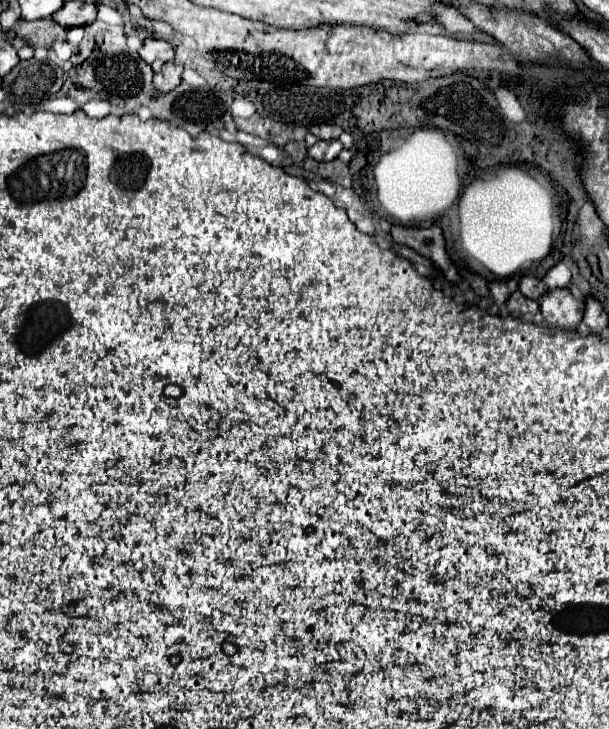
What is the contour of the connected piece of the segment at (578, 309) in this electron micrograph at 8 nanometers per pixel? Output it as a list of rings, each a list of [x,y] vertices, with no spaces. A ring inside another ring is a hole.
[[[552,289],[540,299],[540,311],[548,327],[576,331],[582,321],[584,299],[576,299],[570,289]]]

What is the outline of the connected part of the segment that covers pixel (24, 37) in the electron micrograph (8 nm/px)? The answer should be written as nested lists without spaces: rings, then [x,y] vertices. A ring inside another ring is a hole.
[[[40,19],[40,21],[16,21],[14,27],[6,33],[6,41],[20,39],[32,49],[50,49],[54,41],[66,39],[66,29],[54,23],[52,19]]]

